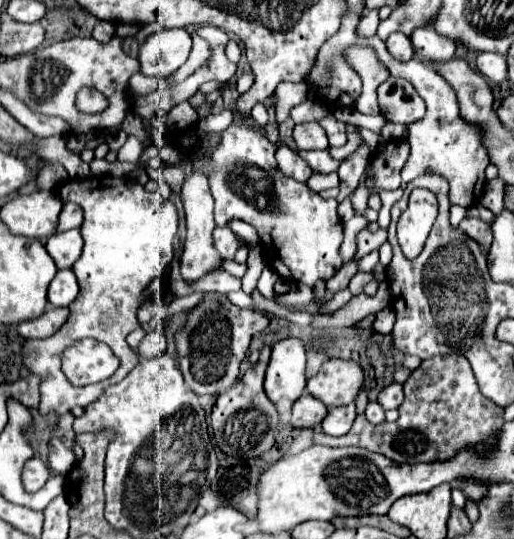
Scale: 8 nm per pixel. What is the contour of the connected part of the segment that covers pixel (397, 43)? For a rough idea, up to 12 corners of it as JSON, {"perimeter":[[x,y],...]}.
{"perimeter":[[395,32],[387,38],[393,58],[407,62],[413,58],[411,40]]}

